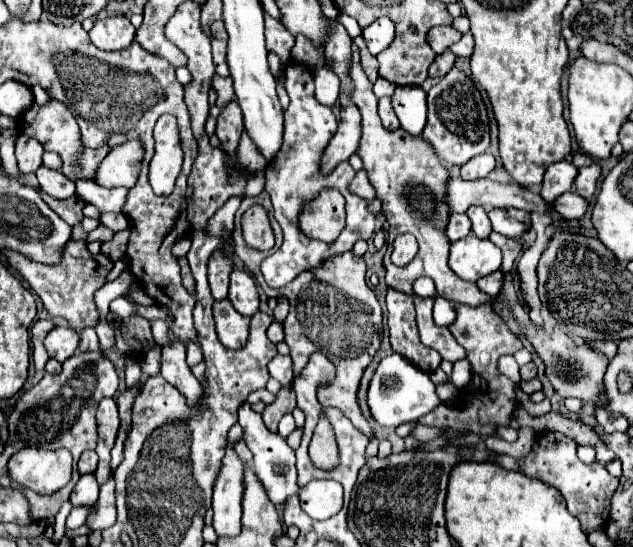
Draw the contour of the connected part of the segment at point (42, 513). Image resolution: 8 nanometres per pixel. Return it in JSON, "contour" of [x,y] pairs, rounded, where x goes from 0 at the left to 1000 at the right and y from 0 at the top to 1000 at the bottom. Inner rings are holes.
{"contour":[[[117,850],[111,883],[107,883],[104,890],[98,890],[95,898],[82,901],[82,905],[41,901],[41,912],[44,912],[44,920],[47,920],[47,945],[54,945],[54,949],[63,949],[63,945],[73,945],[73,949],[76,949],[76,945],[85,945],[85,941],[92,938],[95,923],[111,909],[114,894],[117,894],[117,887],[120,887],[120,879],[123,879],[123,872],[126,872],[126,865],[123,865],[123,857],[120,857],[120,850]]]}

